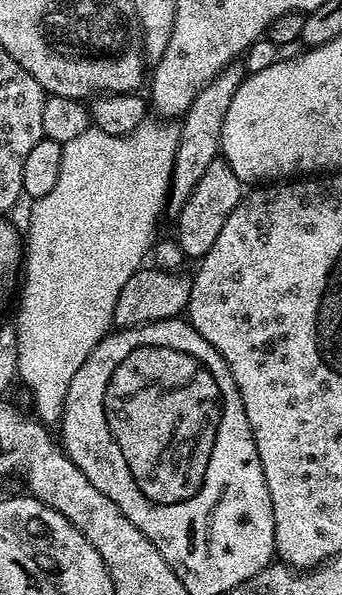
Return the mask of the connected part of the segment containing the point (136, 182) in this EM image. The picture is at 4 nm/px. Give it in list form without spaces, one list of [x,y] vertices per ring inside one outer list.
[[[147,118],[142,121],[136,130],[132,130],[127,136],[113,136],[104,134],[98,128],[91,126],[84,134],[72,138],[72,142],[62,145],[62,157],[60,158],[60,178],[56,178],[56,186],[52,191],[44,194],[44,198],[33,201],[30,208],[30,225],[24,228],[24,276],[26,272],[26,286],[22,294],[22,306],[20,308],[20,320],[16,323],[18,334],[18,380],[26,383],[30,396],[34,399],[34,408],[37,419],[47,426],[57,425],[62,419],[64,402],[68,394],[68,388],[76,370],[92,354],[103,338],[111,331],[114,324],[114,311],[116,310],[116,298],[120,298],[120,290],[124,290],[124,282],[132,278],[139,268],[143,267],[145,258],[155,243],[154,231],[158,228],[158,219],[168,208],[168,197],[170,195],[170,179],[174,170],[174,159],[176,158],[176,146],[178,145],[179,125],[166,118]]]

